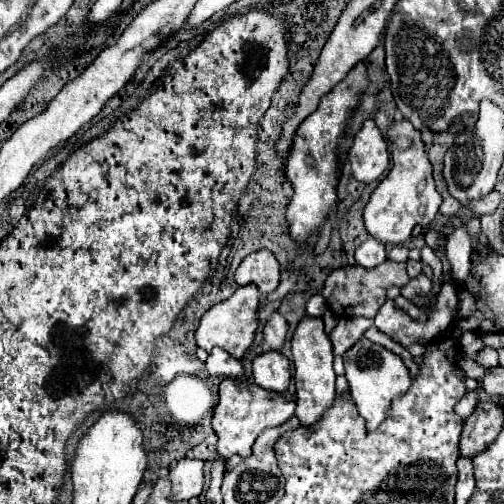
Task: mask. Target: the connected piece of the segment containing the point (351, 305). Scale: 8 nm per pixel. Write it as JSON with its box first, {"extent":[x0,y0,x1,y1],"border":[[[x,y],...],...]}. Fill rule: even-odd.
{"extent":[321,260,409,318],"border":[[[385,260],[383,264],[379,264],[377,268],[361,268],[359,264],[353,266],[341,266],[337,270],[333,270],[327,280],[325,286],[321,290],[323,298],[329,302],[331,310],[337,316],[365,316],[365,318],[375,318],[379,306],[385,300],[385,292],[389,286],[403,286],[409,282],[405,264],[397,264],[391,260]]]}

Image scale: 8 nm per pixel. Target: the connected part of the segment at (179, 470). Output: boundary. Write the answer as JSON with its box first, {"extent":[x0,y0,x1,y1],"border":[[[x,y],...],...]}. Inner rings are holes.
{"extent":[169,458,203,500],"border":[[[183,458],[169,470],[171,500],[189,500],[203,490],[203,460]]]}

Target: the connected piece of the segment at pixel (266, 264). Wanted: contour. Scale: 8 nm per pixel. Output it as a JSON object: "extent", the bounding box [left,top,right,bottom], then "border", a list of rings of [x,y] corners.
{"extent":[235,250,281,294],"border":[[[259,250],[249,254],[235,272],[235,282],[239,286],[255,284],[261,294],[267,294],[279,286],[281,280],[281,268],[275,260],[273,252]]]}

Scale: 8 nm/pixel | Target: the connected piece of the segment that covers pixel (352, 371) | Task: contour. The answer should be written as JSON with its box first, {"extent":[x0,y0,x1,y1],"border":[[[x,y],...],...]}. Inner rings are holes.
{"extent":[343,338,411,430],"border":[[[361,338],[349,352],[345,352],[343,362],[345,376],[349,380],[349,390],[357,404],[357,410],[367,420],[367,430],[375,430],[387,418],[387,410],[391,406],[393,396],[403,394],[411,386],[409,370],[397,354],[389,352],[379,344],[369,342],[367,338]]]}

